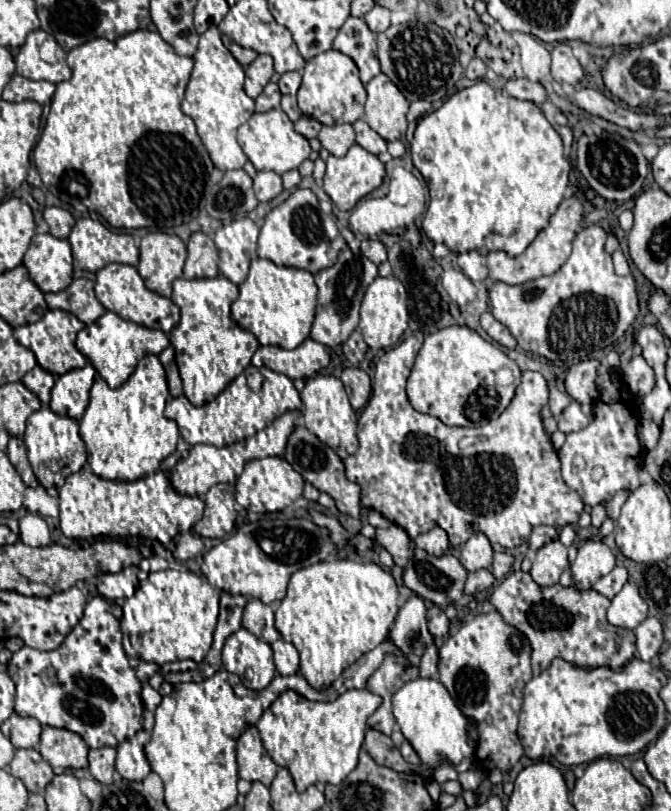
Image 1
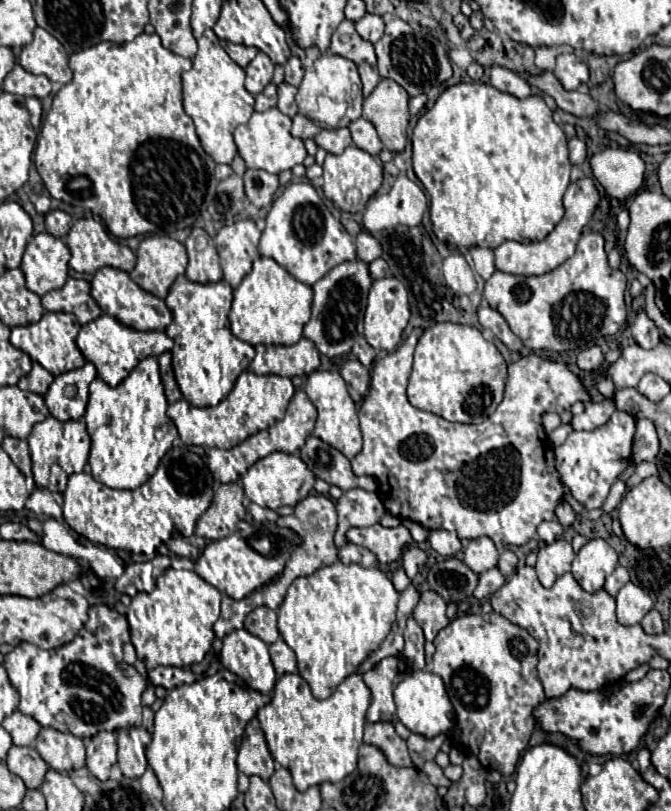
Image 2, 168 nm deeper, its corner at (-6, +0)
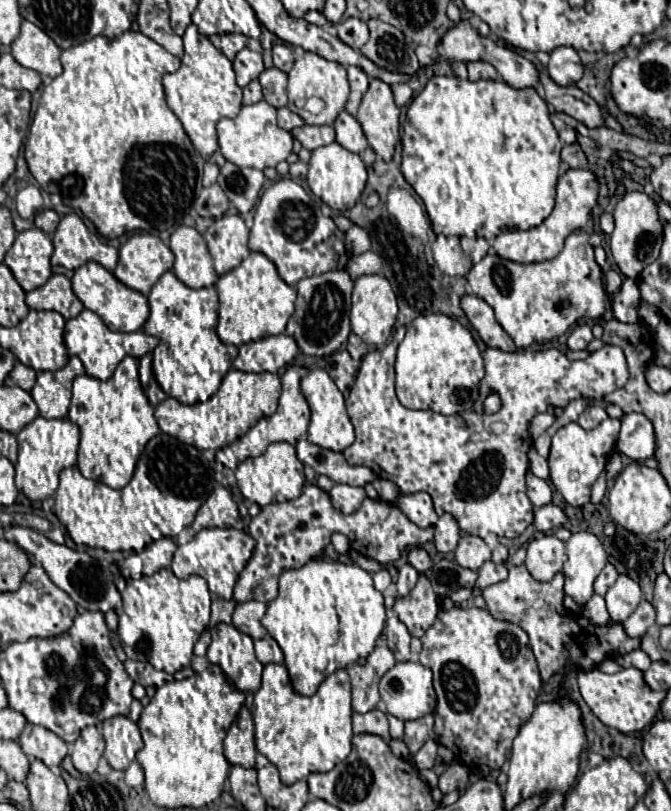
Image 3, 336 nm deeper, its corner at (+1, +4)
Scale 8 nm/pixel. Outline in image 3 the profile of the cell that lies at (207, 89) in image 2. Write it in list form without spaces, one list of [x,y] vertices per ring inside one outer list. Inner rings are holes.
[[[189,25],[183,33],[185,43],[185,55],[181,57],[181,67],[163,77],[163,89],[169,109],[177,115],[177,119],[183,123],[185,133],[189,135],[193,147],[203,155],[203,159],[209,159],[217,151],[217,131],[215,125],[223,117],[235,117],[241,109],[241,97],[243,91],[235,83],[235,73],[231,61],[217,49],[213,43],[197,31],[195,25]]]

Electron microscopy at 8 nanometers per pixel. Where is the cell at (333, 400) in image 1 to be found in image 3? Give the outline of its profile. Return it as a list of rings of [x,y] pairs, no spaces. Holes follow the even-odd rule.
[[[311,369],[301,379],[301,391],[303,391],[303,395],[311,407],[311,423],[307,429],[307,441],[313,445],[319,445],[323,449],[331,449],[331,451],[343,451],[345,447],[349,447],[355,441],[353,423],[347,415],[343,395],[335,387],[333,379],[323,369]]]

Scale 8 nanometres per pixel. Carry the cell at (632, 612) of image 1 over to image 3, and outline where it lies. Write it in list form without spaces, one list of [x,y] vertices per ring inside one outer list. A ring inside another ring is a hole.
[[[619,575],[615,585],[605,595],[607,611],[613,621],[625,621],[635,611],[641,599],[643,599],[643,593],[639,585],[627,575]]]

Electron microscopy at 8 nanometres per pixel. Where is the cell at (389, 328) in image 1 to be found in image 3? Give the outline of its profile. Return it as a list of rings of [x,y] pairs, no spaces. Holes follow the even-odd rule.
[[[363,275],[355,279],[353,305],[351,305],[351,331],[369,345],[383,345],[397,319],[397,299],[383,275]]]

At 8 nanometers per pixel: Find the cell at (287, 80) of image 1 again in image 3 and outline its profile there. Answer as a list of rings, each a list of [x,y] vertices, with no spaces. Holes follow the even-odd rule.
[[[275,45],[273,47],[273,63],[277,69],[289,73],[293,67],[293,51],[287,45]]]

